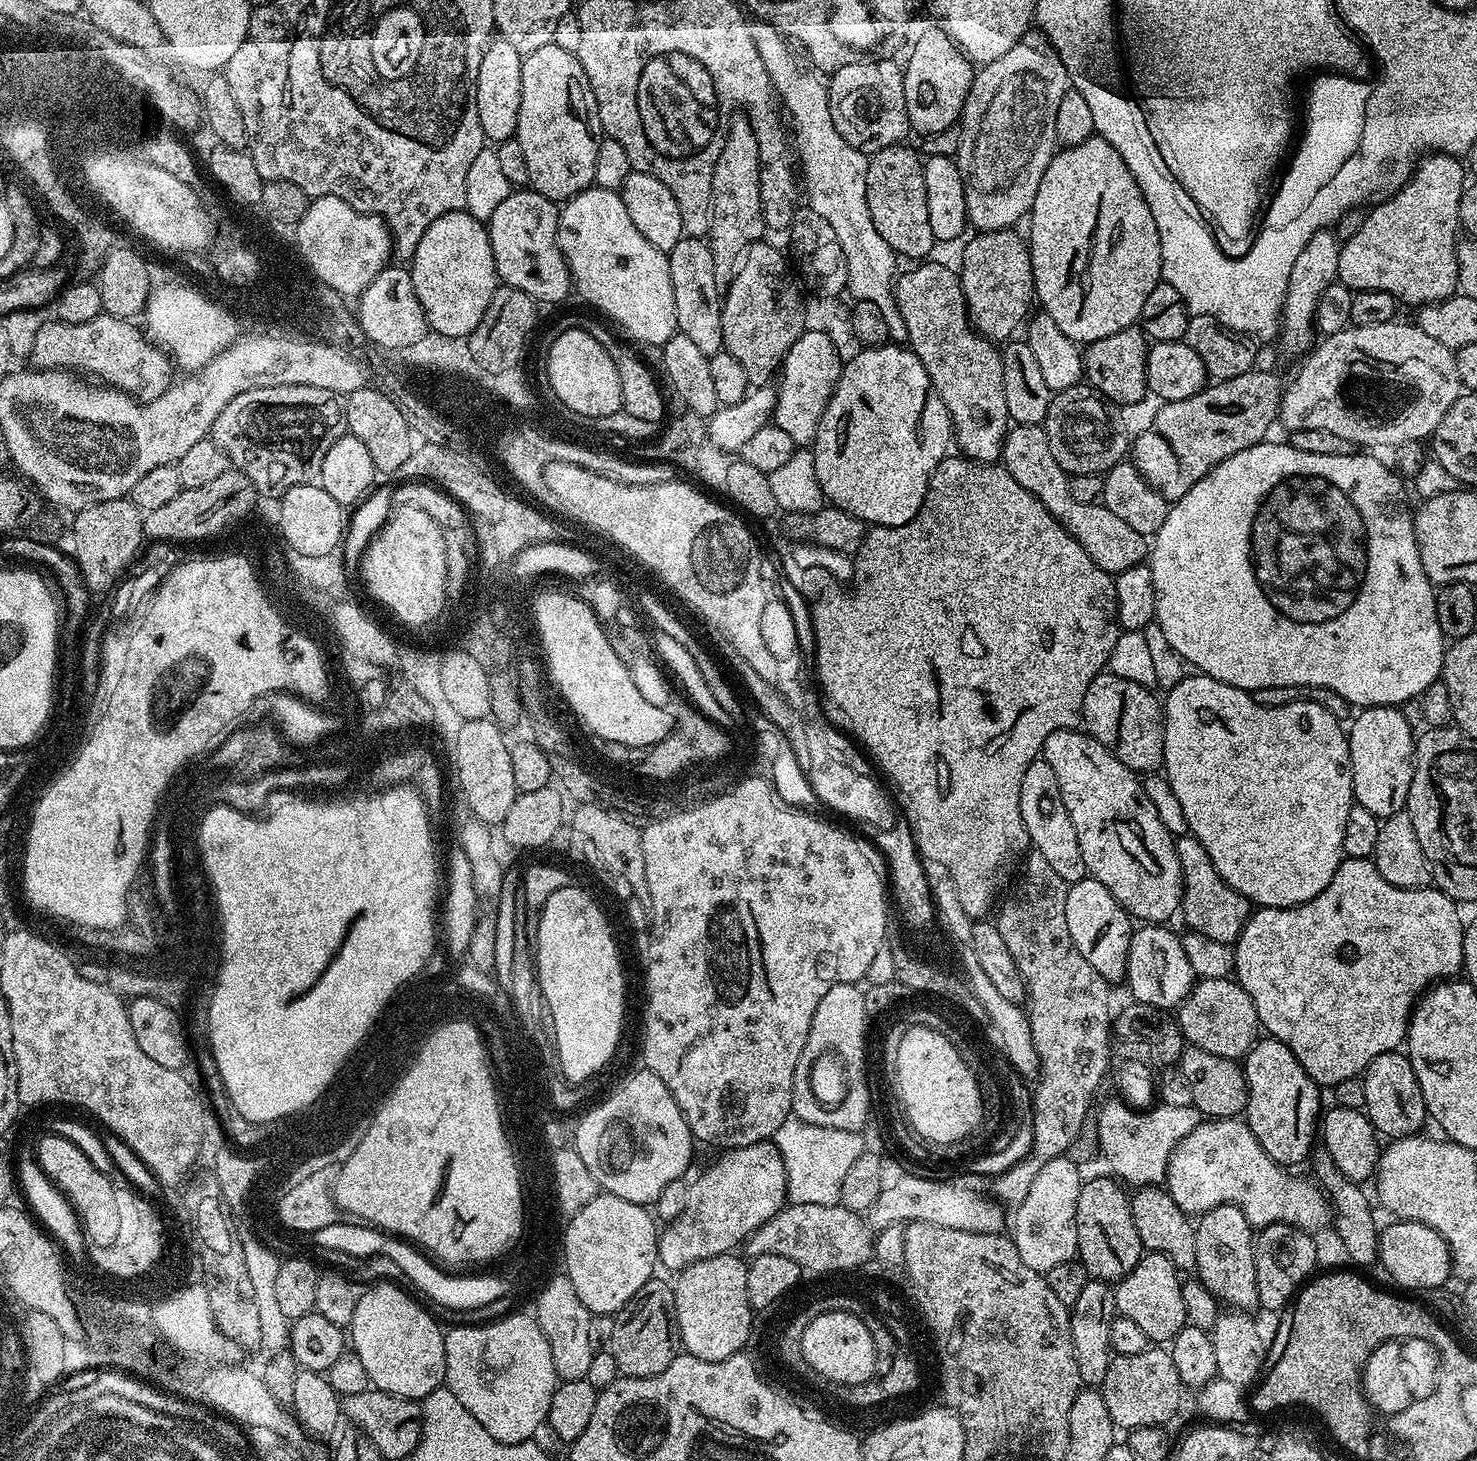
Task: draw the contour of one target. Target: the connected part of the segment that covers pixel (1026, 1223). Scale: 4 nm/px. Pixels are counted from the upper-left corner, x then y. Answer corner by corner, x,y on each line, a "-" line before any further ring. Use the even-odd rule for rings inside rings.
1067,1155
1059,1156
1042,1166
1038,1178
1034,1178
1030,1190
1026,1190
1026,1198
1015,1205
1016,1221
1010,1224
1010,1239
1016,1243
1022,1262
1026,1262
1030,1270
1041,1274
1078,1256
1076,1211
1082,1175
1079,1166
1068,1159

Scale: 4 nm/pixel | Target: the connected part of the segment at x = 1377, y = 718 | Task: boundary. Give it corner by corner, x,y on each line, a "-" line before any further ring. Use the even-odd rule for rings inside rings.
1365,708
1357,711
1356,721
1347,729
1352,763
1352,794
1355,803
1366,806
1370,814
1392,816
1407,805
1414,763
1414,731
1401,709

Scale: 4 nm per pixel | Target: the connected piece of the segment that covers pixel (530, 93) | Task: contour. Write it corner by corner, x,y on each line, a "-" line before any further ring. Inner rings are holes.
551,43
538,46
522,59
522,102
518,110
518,126
514,139
522,146
526,157
528,184
531,191
546,198
563,202
591,188
594,184
594,162
598,159
598,146
602,139
602,129
598,118
598,106
594,90
582,70
582,62
574,52
562,50
562,46

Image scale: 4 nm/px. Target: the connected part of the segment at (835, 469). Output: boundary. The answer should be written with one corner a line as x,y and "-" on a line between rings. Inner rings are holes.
889,342
887,344
880,344
877,348
861,347
859,351
860,353
849,364
847,361
841,367
840,381
836,383
834,394
830,398
830,402
820,419
818,434
810,448
814,458
814,470
820,483
820,491
823,492
825,501
829,505
838,507
843,512
851,514
851,516
858,517
859,520
864,521
865,525
897,528
906,522
910,522
914,518
914,514
918,514
918,510
924,501
924,495
928,489
932,472
949,455
950,449
948,449
948,444
950,448
954,440
952,419
948,413
948,408
942,402
942,398
932,388
932,380
926,374
926,366
922,366
922,362
912,353
911,348
901,346
896,342

